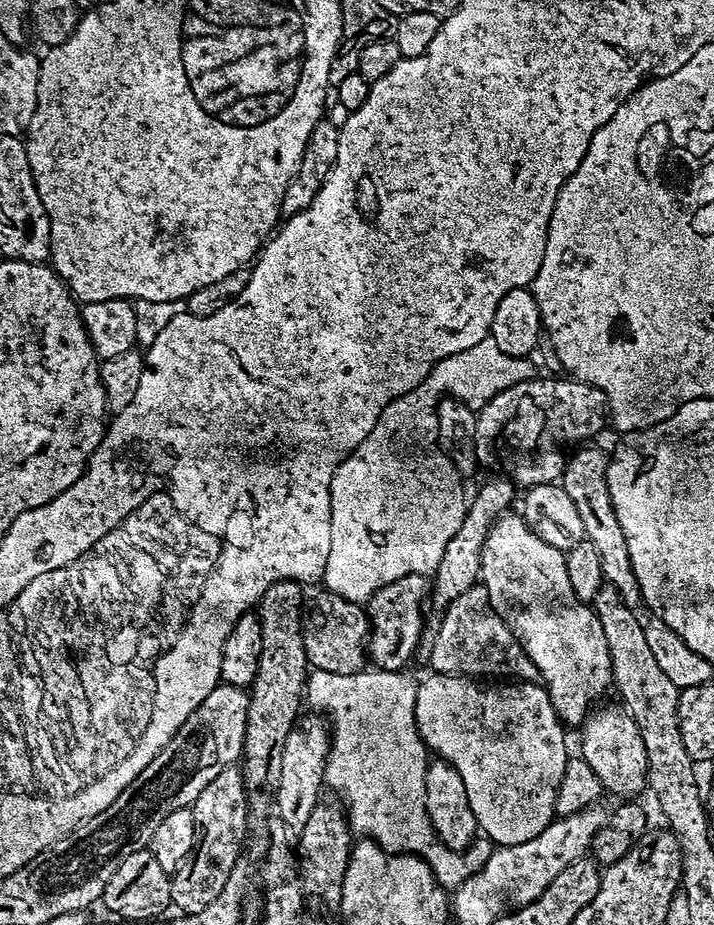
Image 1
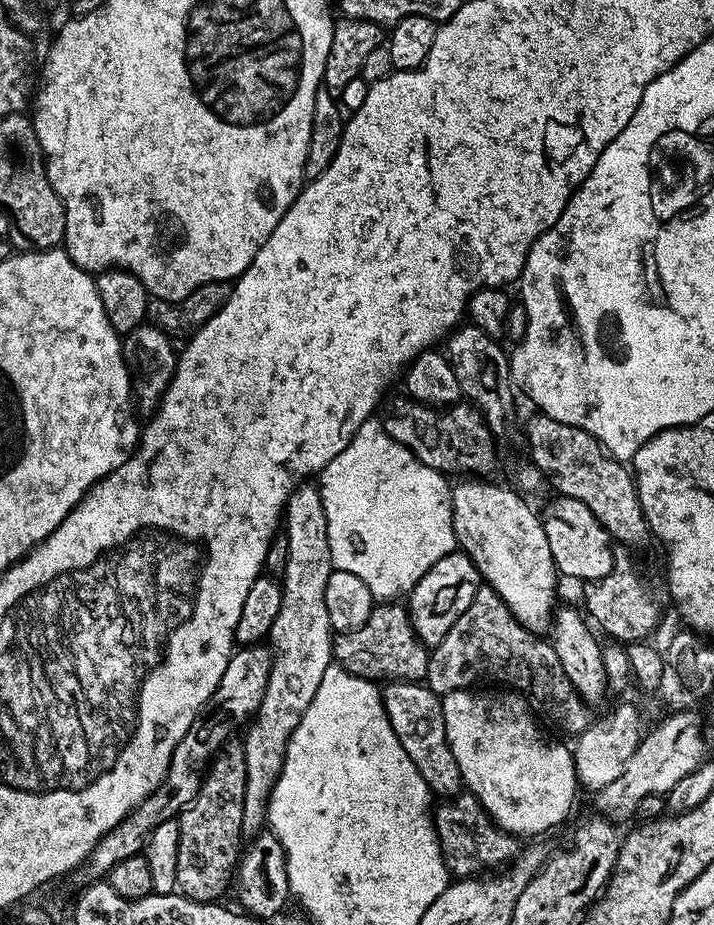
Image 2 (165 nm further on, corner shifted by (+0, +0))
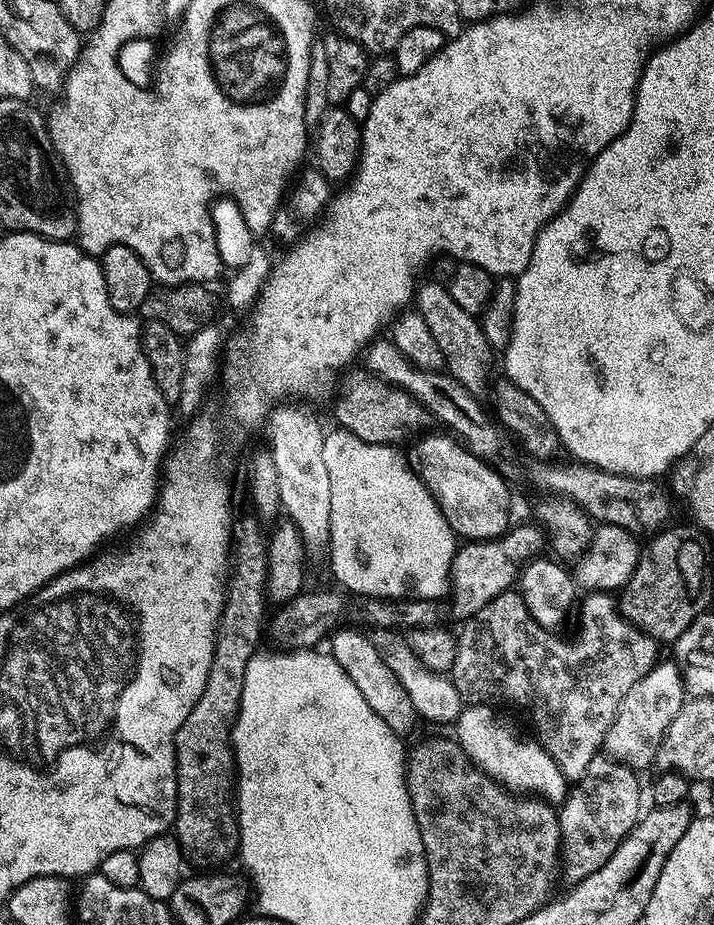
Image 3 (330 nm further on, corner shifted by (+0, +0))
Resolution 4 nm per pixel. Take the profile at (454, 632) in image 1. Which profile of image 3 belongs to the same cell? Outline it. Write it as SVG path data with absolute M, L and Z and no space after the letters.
M509 590L498 594L498 598L494 598L486 606L482 606L482 610L478 610L473 616L467 617L463 621L464 629L458 632L456 636L456 654L454 656L454 666L450 673L452 684L457 688L458 694L461 695L465 705L491 704L501 706L500 704L505 704L508 708L517 708L528 719L529 726L536 731L533 732L536 741L543 746L546 754L550 754L550 758L554 758L558 770L562 770L564 779L569 782L581 780L593 758L601 755L604 748L604 735L610 730L610 726L622 706L622 698L626 698L627 692L634 687L634 682L642 682L642 678L646 678L646 674L658 662L658 656L656 656L658 641L628 620L628 617L621 611L615 595L604 590L592 590L585 596L588 597L585 600L583 597L578 604L578 612L580 608L580 625L577 626L576 633L573 634L572 640L563 640L562 637L556 636L560 634L557 634L553 629L544 628L534 620L530 610L526 610L526 602L520 596L519 591Z

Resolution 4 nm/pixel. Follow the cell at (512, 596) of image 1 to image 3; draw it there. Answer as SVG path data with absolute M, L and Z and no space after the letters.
M443 435L422 437L412 449L407 449L408 463L418 466L420 481L436 498L436 505L457 537L468 542L503 537L509 531L508 515L512 512L507 482L492 469L489 461L475 456L457 437Z

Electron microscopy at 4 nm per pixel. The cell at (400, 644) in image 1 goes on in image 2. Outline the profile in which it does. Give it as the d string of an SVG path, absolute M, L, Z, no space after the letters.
M463 550L451 552L446 558L442 558L420 581L412 588L406 597L408 618L416 637L429 649L438 646L446 634L450 634L450 626L458 622L462 610L474 602L474 594L482 586L480 571L474 566L474 562Z

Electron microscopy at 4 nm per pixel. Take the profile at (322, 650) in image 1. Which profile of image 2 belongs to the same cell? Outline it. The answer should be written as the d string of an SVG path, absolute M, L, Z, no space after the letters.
M400 602L377 603L364 625L335 637L332 655L339 667L373 682L420 682L428 675L429 649L416 637L408 609Z

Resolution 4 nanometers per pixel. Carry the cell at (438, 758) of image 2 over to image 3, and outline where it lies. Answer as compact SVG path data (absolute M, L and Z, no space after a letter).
M337 627L331 633L330 654L338 662L338 666L342 666L342 670L350 678L350 682L354 682L354 686L358 686L362 698L366 698L366 702L370 702L377 720L386 722L386 726L390 726L390 730L394 730L397 734L405 734L404 732L410 731L416 722L418 723L418 715L411 704L410 696L406 694L406 690L394 676L393 671L387 668L385 662L382 662L381 655L375 650L371 639L367 635L363 636L362 633L355 632L352 628L344 627Z

